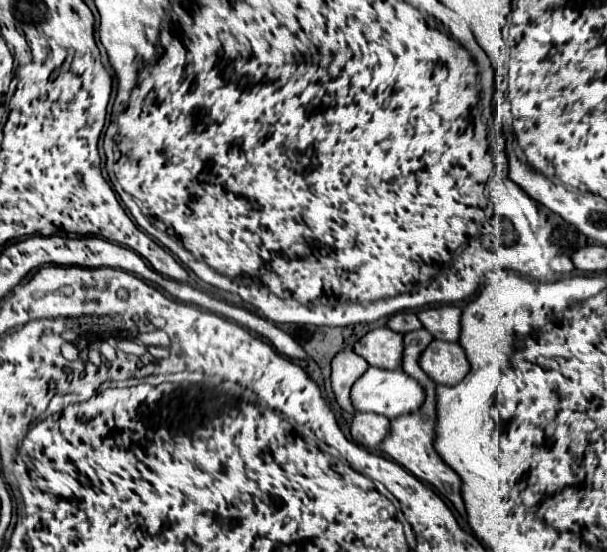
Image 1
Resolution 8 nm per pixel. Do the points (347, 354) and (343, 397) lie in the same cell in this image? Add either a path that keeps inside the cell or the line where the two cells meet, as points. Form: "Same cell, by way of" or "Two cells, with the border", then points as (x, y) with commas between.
Same cell, by way of (338, 379)

